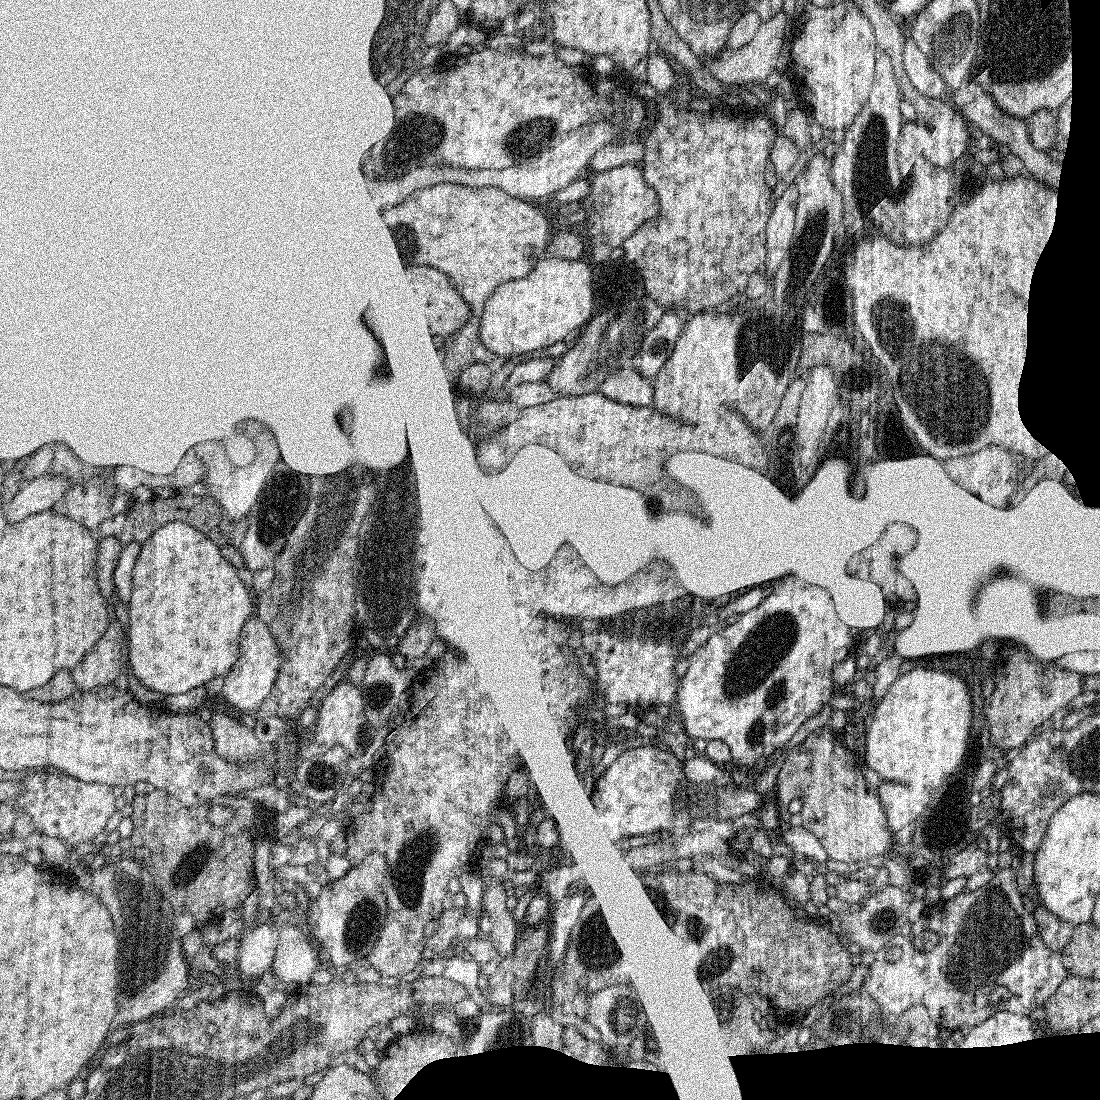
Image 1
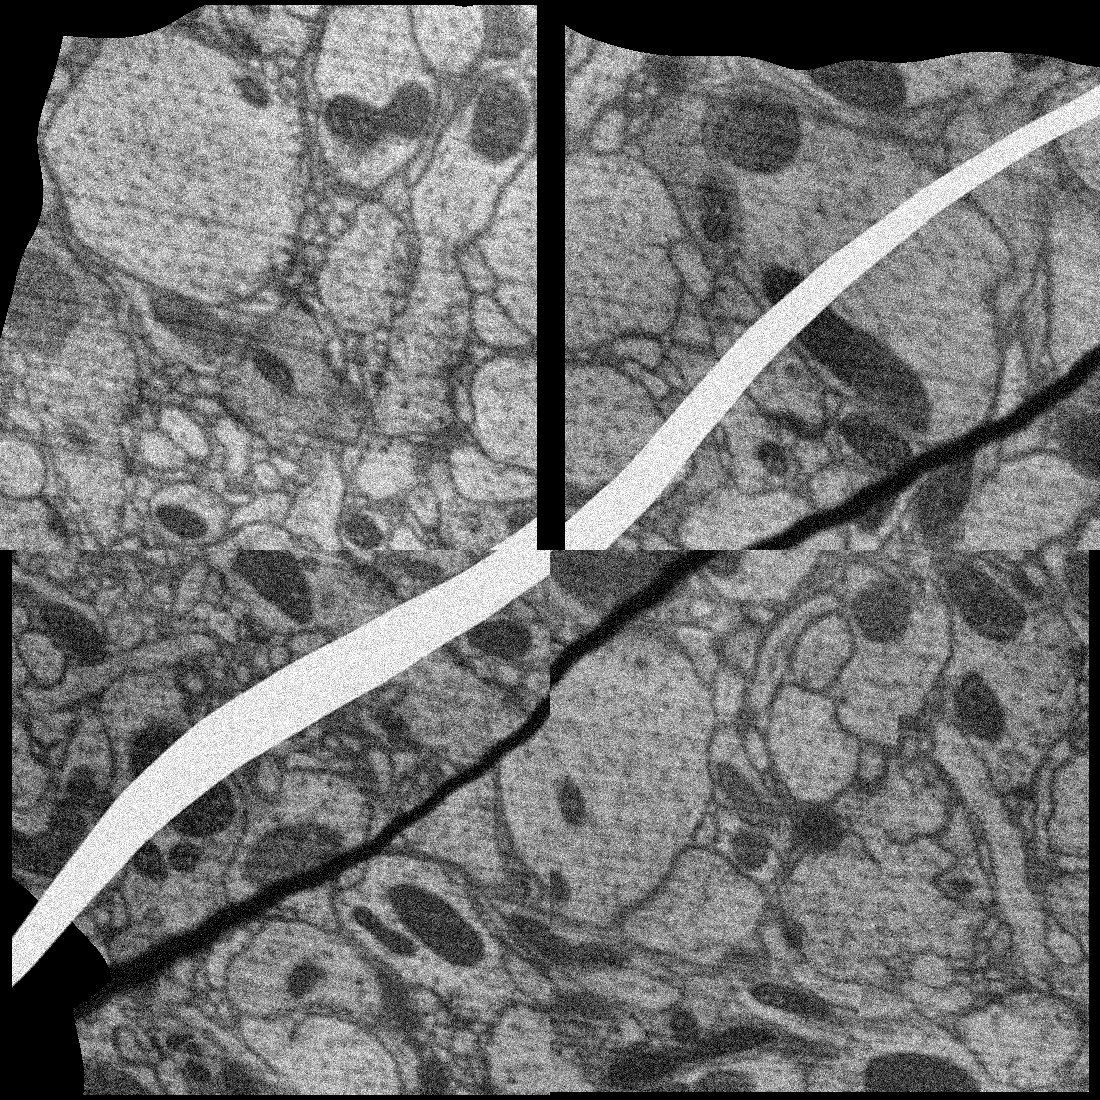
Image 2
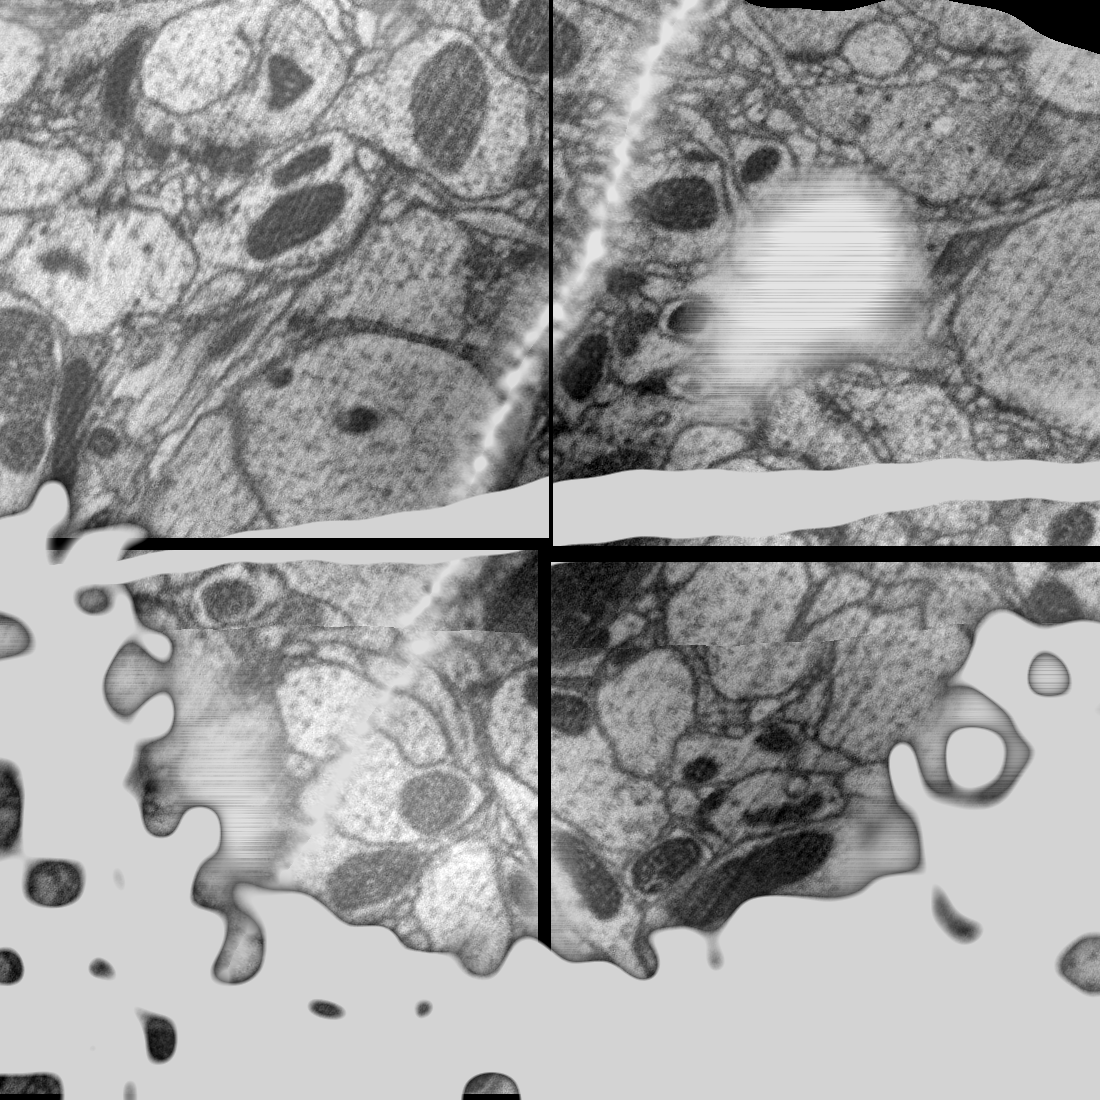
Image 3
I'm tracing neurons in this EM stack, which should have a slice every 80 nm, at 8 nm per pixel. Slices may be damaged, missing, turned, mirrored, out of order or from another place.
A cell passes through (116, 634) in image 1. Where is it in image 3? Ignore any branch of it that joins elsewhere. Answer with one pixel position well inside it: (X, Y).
(843, 589)

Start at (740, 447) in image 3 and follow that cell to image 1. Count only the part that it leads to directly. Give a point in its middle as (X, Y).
(247, 685)

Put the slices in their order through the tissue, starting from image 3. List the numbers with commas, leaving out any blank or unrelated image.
3, 2, 1

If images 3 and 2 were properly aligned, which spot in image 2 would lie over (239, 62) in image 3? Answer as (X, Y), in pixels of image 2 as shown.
(315, 1023)

